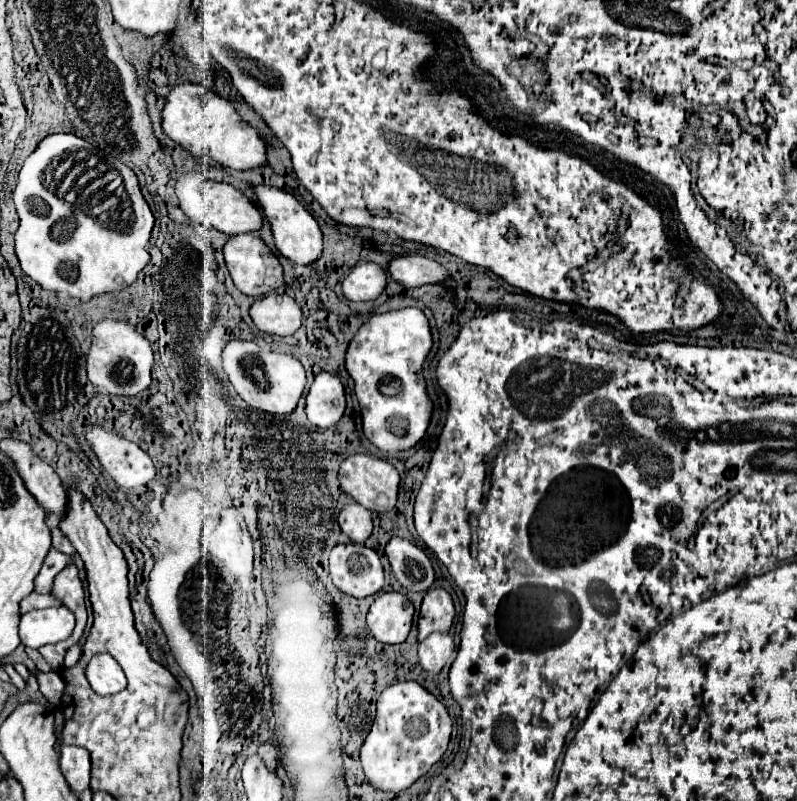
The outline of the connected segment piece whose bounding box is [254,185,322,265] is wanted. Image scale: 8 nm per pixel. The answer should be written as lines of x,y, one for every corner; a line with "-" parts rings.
262,185
262,187
254,187
254,191
264,209
264,215
270,221
274,243
276,243
276,249
280,251
280,255
284,255
286,259
290,259
298,265
316,263
322,257
322,233
320,233
316,219
290,193
286,193
282,189

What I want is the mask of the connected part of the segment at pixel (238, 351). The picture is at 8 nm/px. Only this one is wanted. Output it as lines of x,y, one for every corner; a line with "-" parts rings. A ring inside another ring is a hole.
230,341
222,351
222,359
230,383
250,407
272,415
290,415
296,409
306,387
306,371
298,359
286,353
262,351
252,341

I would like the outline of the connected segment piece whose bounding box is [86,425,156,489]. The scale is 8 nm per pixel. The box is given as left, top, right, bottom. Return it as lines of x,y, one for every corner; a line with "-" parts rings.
100,425
86,427
86,437
116,485
130,489
154,479
154,463
136,443
108,433

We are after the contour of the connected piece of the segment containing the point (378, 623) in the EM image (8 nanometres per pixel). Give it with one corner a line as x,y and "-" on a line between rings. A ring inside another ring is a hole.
382,593
368,611
368,627
376,641
396,645
404,643
412,627
414,605
402,593

